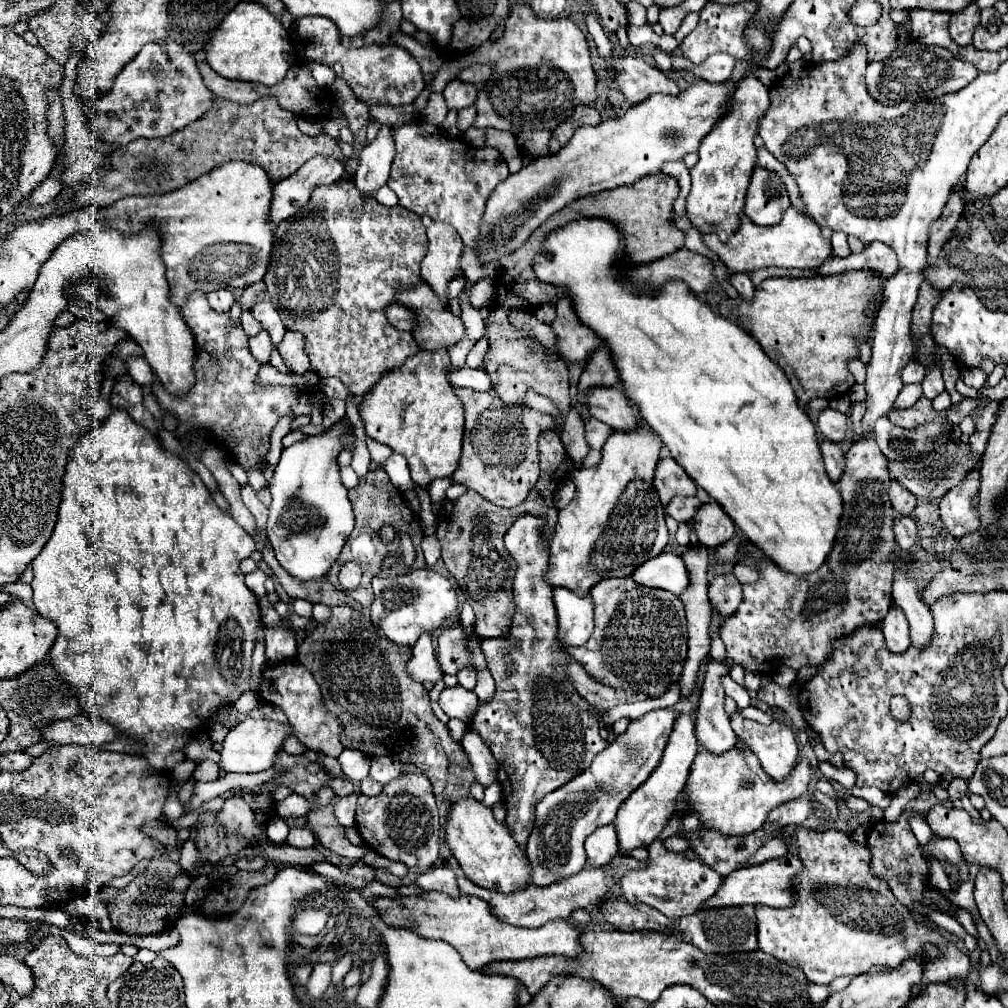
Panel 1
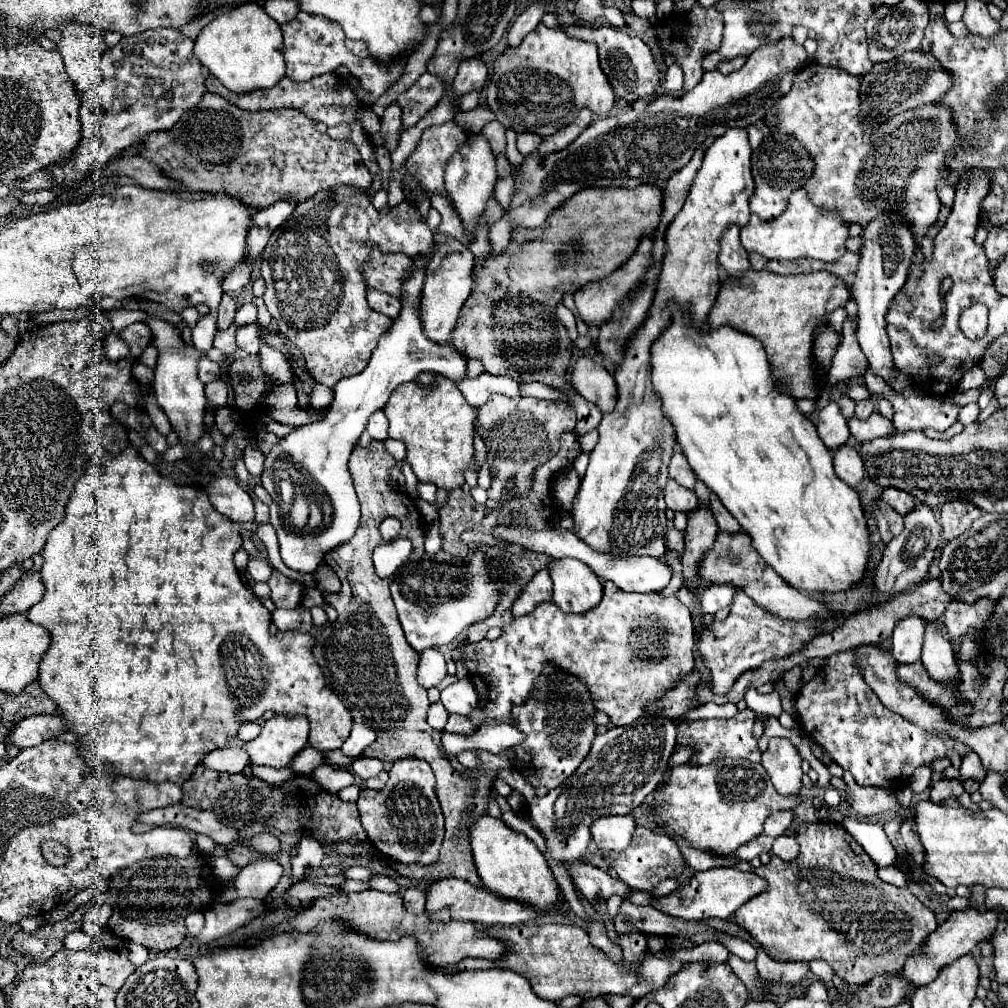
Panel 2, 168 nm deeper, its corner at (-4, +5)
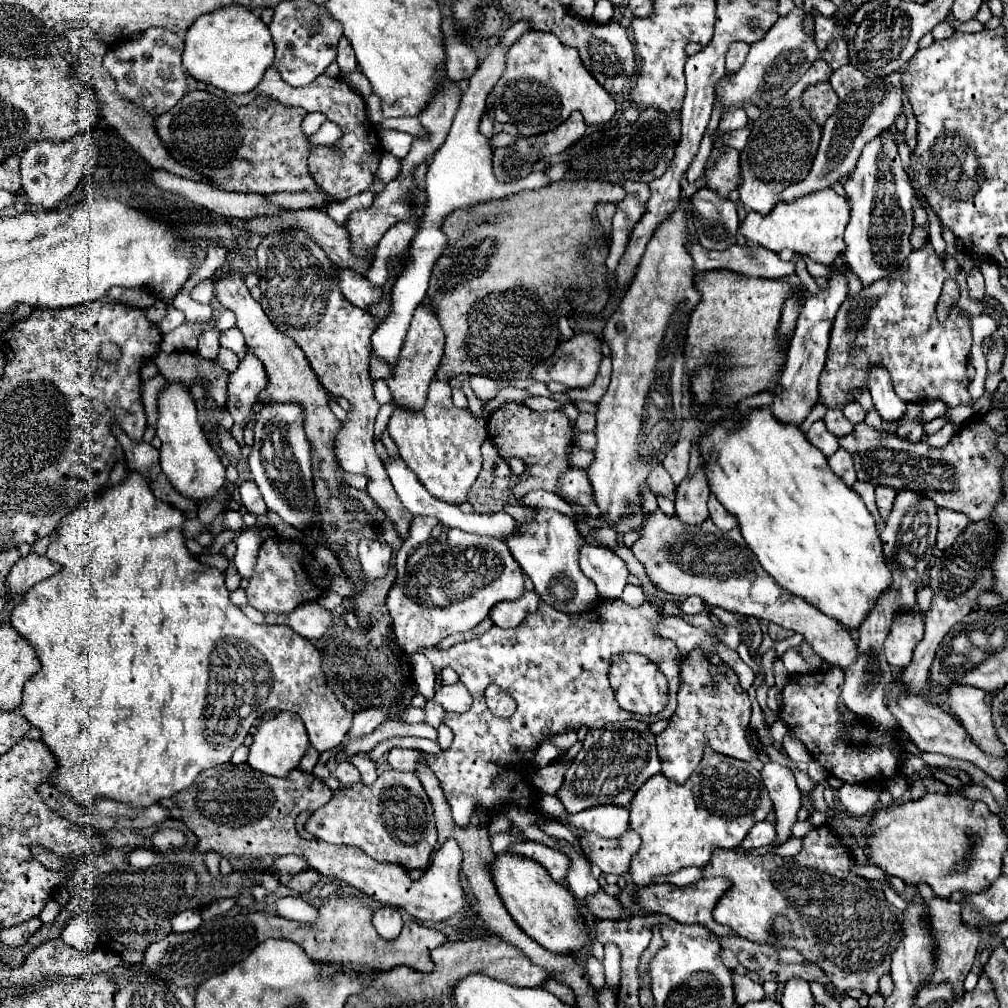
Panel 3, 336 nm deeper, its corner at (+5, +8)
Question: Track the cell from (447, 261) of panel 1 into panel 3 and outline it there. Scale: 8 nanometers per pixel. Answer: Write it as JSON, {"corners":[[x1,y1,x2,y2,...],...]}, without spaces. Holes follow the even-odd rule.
{"corners":[[420,305,416,309,412,323,408,327,408,333,404,337,404,343,400,349,400,359,396,361,396,367,392,367,392,377,388,379,392,403,396,403,398,407,404,407,404,409,410,409,410,411,424,409,426,393,428,393,430,381,434,379,436,369,440,365,442,351,444,351,444,333,442,333,440,321,436,319,432,309]]}

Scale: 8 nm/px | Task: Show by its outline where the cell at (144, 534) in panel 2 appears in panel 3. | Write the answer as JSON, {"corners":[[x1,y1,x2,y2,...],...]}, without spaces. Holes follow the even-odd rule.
{"corners":[[128,473,126,479,116,485,114,489,106,489,100,497,94,501,84,501,76,511,68,515,60,523,60,527,54,533,52,543,46,549,46,557,60,563,64,569,40,583,36,583,26,595,24,601,20,601,18,607,14,607,10,615,10,625,30,641,30,645,36,651,36,657,40,659,40,671,24,685,24,697,20,705,20,715,42,733,42,743,54,751,56,767,52,771,50,785,72,797,80,807,88,807,88,803,94,803,98,799,112,799,124,805,130,805,134,809,148,807,152,803,158,803,164,797,172,797,178,791,188,789,194,779,200,775,200,771,218,767,222,763,228,763,232,753,244,743,246,735,254,727,254,723,266,713,266,711,292,711,298,713,304,719,304,725,308,729,310,745,324,753,340,745,344,735,348,733,352,725,354,713,344,709,344,705,332,695,332,689,328,689,324,671,322,671,322,659,320,651,304,637,290,631,286,625,256,625,252,623,230,599,228,589,224,585,224,575,214,569,198,563,186,549,186,539,182,535,182,523,184,513,174,509,168,503,160,503,144,477,140,473]]}

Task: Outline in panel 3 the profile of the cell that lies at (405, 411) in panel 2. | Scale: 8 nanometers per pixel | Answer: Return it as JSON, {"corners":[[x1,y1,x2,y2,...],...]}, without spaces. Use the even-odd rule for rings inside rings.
{"corners":[[434,379,430,383,424,411,406,411,396,407,390,417,388,431,400,457,418,475,430,495,452,505,468,501,468,493,482,469,480,445,488,439,488,429,486,419,476,419,468,409,454,407,448,381]]}

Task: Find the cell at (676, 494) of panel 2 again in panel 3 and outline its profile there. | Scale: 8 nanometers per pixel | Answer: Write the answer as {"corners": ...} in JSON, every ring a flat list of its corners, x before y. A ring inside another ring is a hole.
{"corners":[[658,465,658,467,654,467,650,471,650,475,648,475,648,487,652,489,652,493,662,493,668,499,674,499,674,483,672,483,668,471,662,465]]}

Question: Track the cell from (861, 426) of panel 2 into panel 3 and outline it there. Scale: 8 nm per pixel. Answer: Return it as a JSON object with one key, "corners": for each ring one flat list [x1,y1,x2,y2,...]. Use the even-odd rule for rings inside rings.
{"corners":[[830,409,830,411,824,415,824,425,826,425,826,429,828,429,832,435,836,435,836,437,848,435,848,431,854,429,854,425,848,423,848,419,844,419,842,411,838,411,838,409,834,409,834,411]]}

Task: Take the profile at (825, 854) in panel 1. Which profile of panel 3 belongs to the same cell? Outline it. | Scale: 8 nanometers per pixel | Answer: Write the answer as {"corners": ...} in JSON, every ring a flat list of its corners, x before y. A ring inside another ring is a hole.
{"corners":[[828,825,814,827,804,837,804,845,794,857,780,857,774,853,744,855,732,849,716,849,710,863,702,869,702,877,724,877,732,883,712,911,716,923,732,927,744,939,800,951,804,961,820,965,826,971,836,989,860,989,866,995,874,995,878,991,878,979,890,971,890,955,902,941,902,911,890,905,882,891,874,891,868,881,854,875,850,851],[776,915,786,915,790,919,790,935,774,937,770,933]]}

